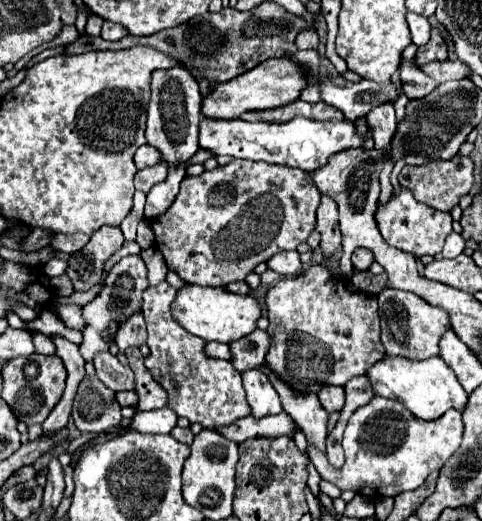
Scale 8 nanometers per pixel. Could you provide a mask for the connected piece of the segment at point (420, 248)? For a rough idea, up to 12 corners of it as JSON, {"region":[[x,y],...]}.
{"region":[[408,189],[378,207],[386,243],[414,255],[440,253],[450,213]]}

